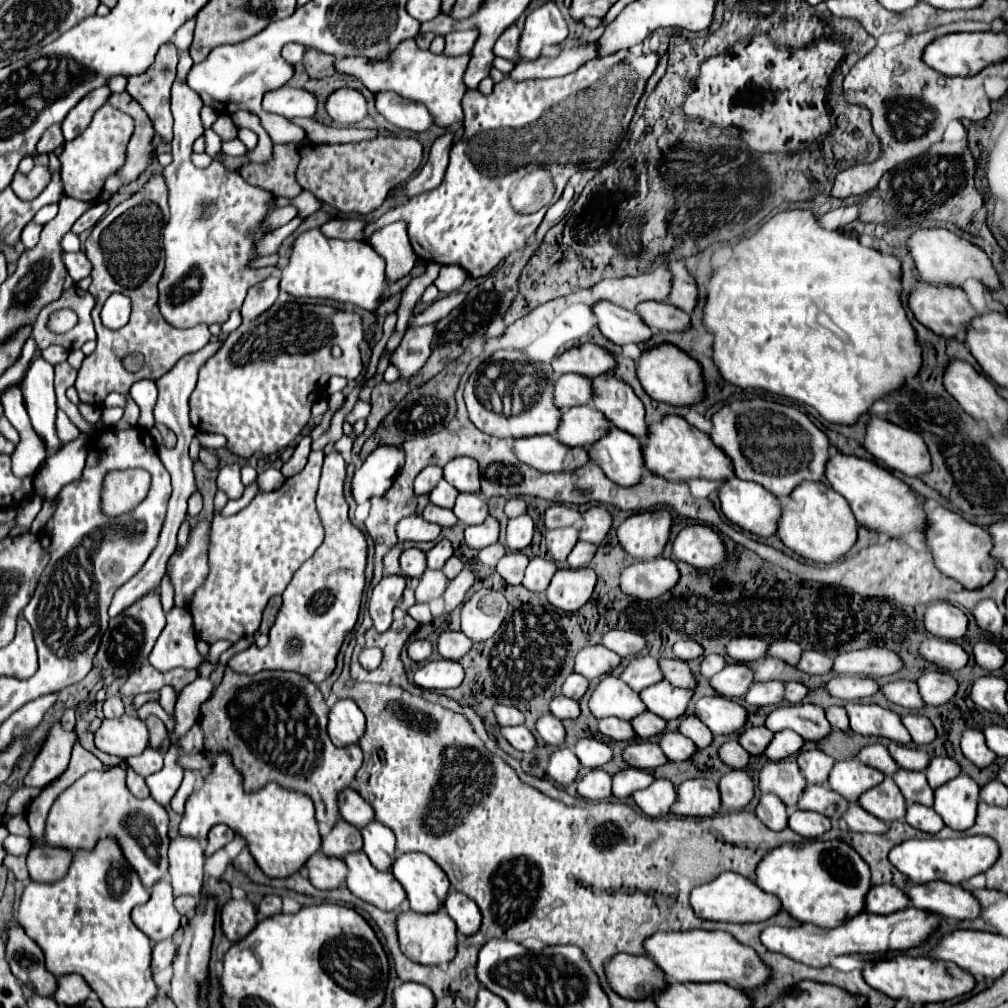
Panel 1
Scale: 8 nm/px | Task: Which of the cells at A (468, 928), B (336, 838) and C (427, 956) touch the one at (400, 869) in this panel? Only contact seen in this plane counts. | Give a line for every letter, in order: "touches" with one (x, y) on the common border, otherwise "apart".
A: touches (445, 897)
B: apart
C: touches (426, 913)

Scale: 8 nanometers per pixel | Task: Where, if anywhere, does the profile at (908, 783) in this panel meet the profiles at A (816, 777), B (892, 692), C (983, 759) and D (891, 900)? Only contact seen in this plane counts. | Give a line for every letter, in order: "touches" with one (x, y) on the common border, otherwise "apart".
A: apart
B: apart
C: apart
D: apart

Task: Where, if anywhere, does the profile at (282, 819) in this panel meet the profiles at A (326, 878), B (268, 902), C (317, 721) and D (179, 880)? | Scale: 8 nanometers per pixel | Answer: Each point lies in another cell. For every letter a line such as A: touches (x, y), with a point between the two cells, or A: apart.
A: touches (309, 857)
B: apart
C: touches (266, 784)
D: touches (191, 836)

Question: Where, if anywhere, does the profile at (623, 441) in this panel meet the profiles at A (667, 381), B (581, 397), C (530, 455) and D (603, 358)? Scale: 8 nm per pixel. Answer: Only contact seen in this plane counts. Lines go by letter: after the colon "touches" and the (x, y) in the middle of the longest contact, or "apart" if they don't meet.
A: apart
B: apart
C: touches (587, 454)
D: apart

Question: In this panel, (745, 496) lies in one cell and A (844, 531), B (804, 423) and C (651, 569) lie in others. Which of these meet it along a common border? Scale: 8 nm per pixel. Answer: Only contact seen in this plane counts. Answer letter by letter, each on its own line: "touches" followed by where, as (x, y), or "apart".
A: touches (778, 517)
B: touches (759, 484)
C: apart

